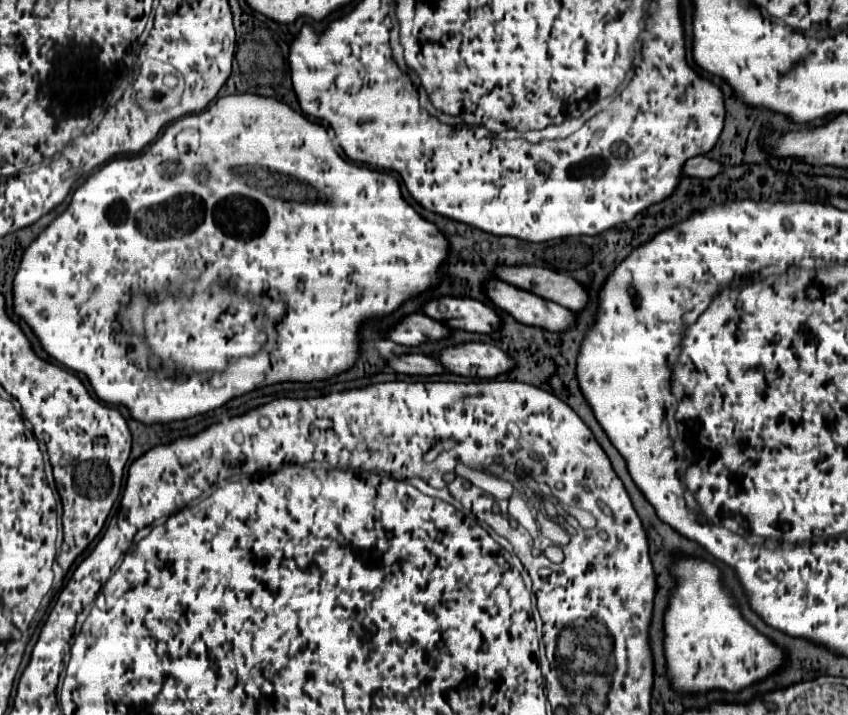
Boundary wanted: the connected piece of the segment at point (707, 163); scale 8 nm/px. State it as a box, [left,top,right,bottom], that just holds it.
[683,155,719,177]

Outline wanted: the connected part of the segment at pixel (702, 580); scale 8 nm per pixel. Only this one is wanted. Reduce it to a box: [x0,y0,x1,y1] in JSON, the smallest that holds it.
[665,559,785,691]

